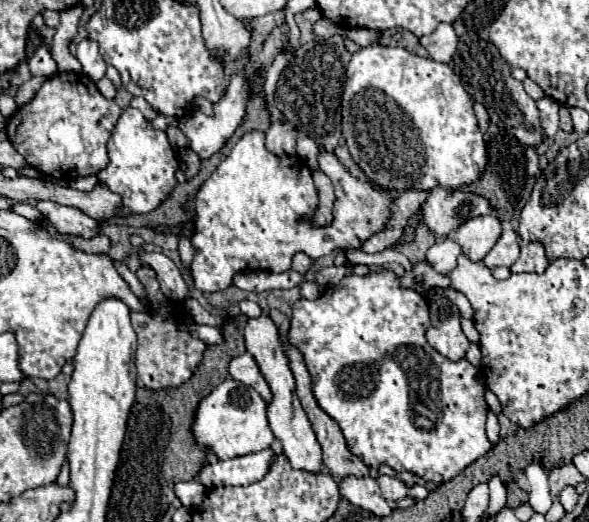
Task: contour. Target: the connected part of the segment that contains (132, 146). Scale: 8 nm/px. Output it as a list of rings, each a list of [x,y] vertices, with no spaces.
[[[126,107],[120,113],[112,137],[108,139],[108,155],[110,163],[106,169],[98,173],[98,179],[110,191],[122,197],[118,207],[122,215],[150,213],[172,195],[172,189],[176,187],[176,171],[180,161],[176,157],[176,151],[168,143],[166,133],[154,129],[152,121],[148,121],[138,109]]]

